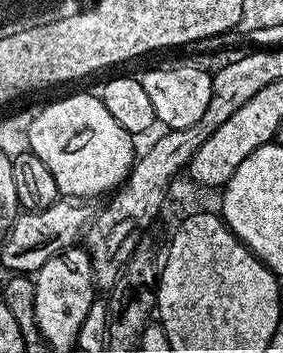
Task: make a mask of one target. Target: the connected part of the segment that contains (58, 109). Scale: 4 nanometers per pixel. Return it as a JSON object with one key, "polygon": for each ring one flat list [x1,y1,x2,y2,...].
{"polygon":[[97,93,70,94,39,109,30,124,28,150,48,164,59,195,83,200,94,200,105,190,117,191,136,161,131,134,112,120,112,112,104,108]]}

